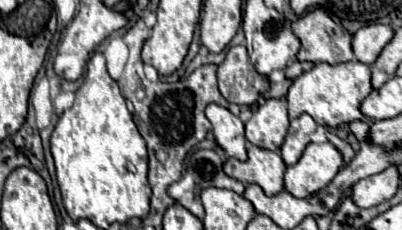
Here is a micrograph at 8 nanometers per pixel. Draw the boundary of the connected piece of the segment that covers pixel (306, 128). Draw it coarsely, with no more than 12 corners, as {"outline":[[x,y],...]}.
{"outline":[[309,114],[291,120],[281,146],[287,166],[301,158],[317,124]]}

